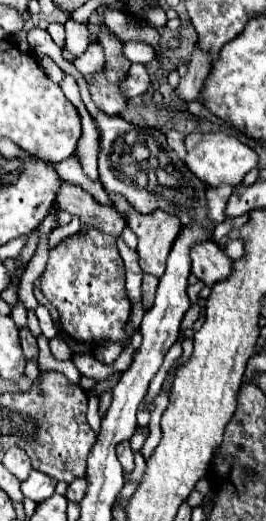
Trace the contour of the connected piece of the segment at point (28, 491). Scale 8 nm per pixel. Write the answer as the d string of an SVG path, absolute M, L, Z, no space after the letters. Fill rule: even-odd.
M31 471L29 479L25 479L21 483L21 491L25 497L33 499L35 503L41 503L55 493L55 485L57 485L57 481L53 477L47 477L41 471Z

